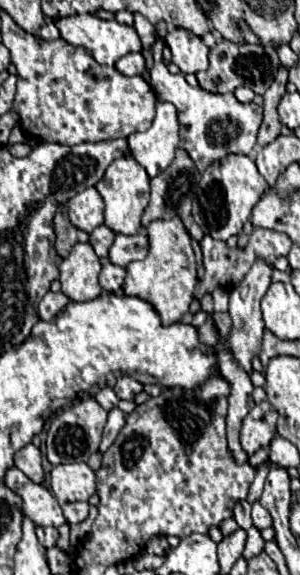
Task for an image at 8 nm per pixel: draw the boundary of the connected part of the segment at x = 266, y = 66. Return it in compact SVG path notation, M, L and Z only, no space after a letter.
M226 38L218 40L218 44L210 50L208 60L210 60L208 70L198 72L196 80L200 88L204 88L206 92L214 92L214 94L234 92L238 86L248 86L256 94L264 94L270 88L276 76L276 70L280 66L276 50L264 50L264 46L258 46L258 44L234 44Z

